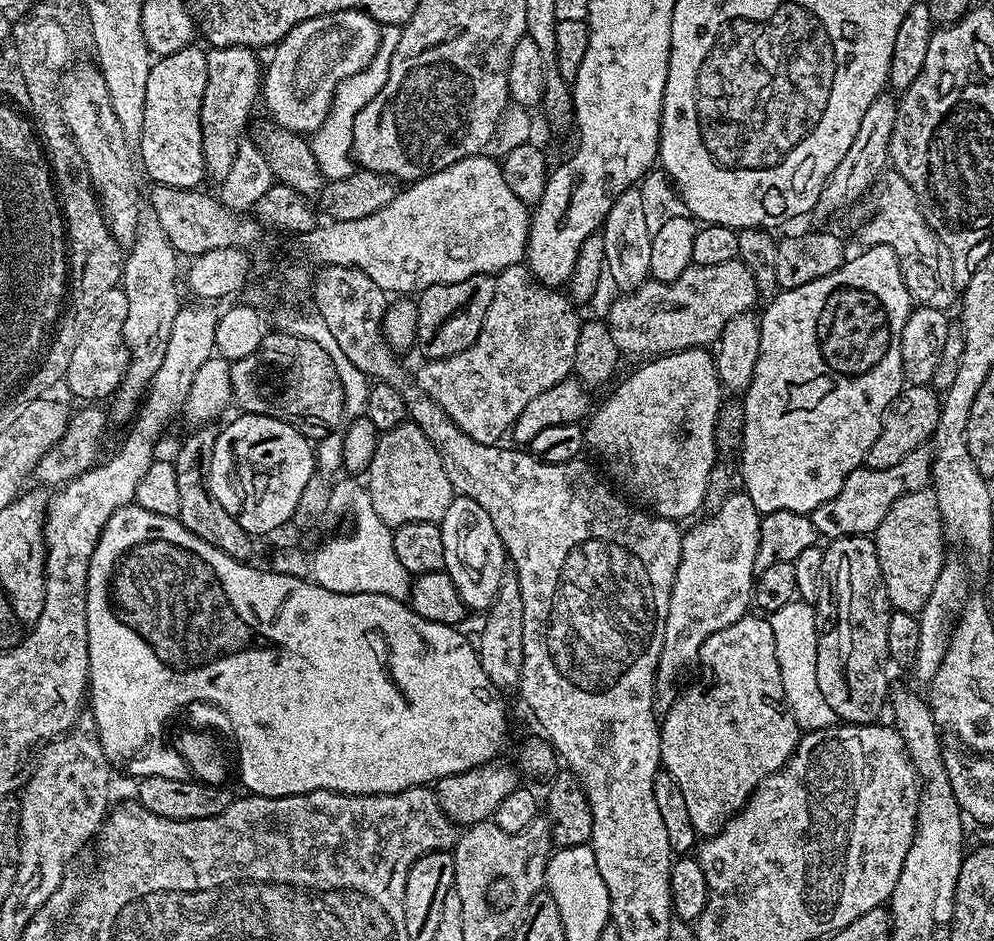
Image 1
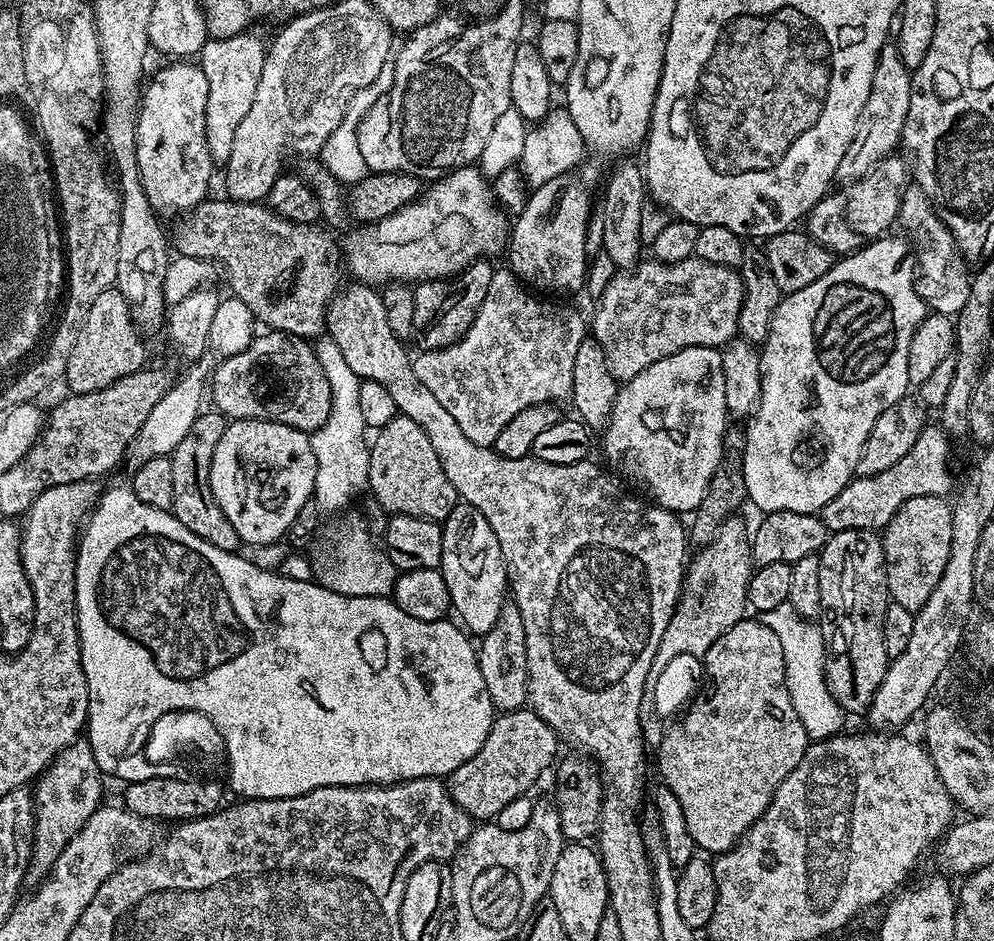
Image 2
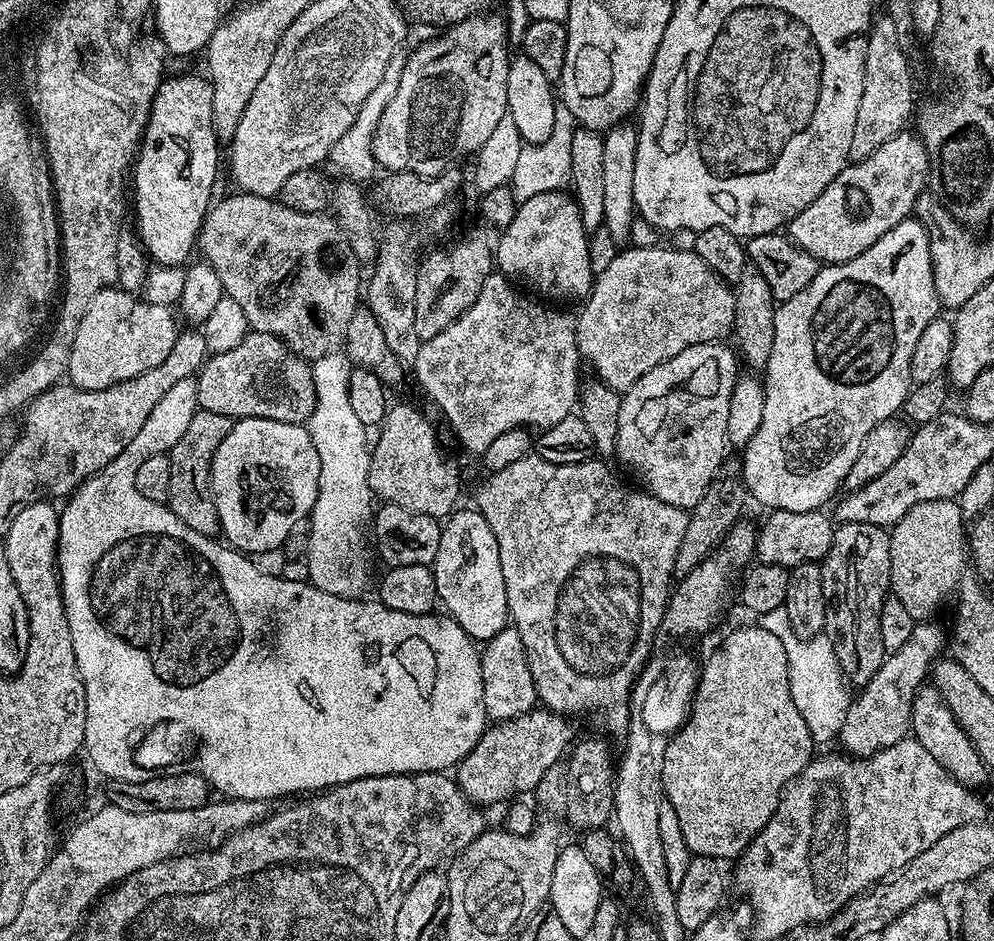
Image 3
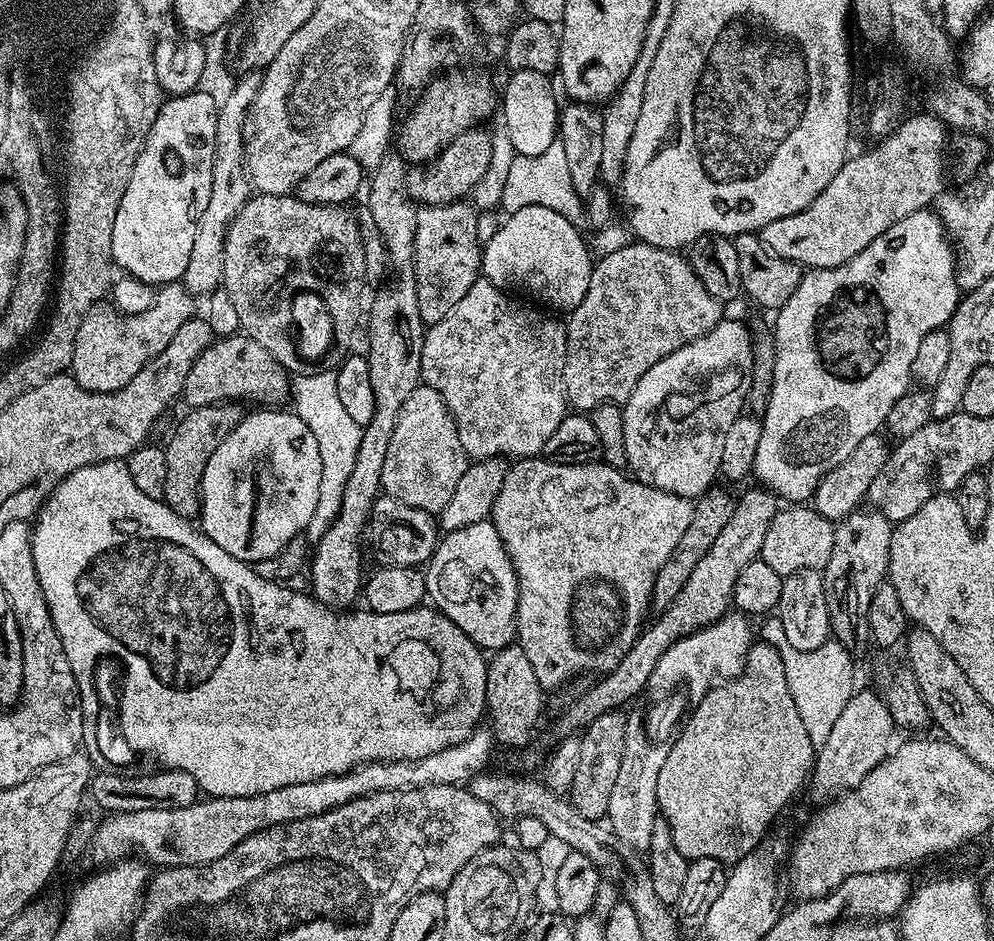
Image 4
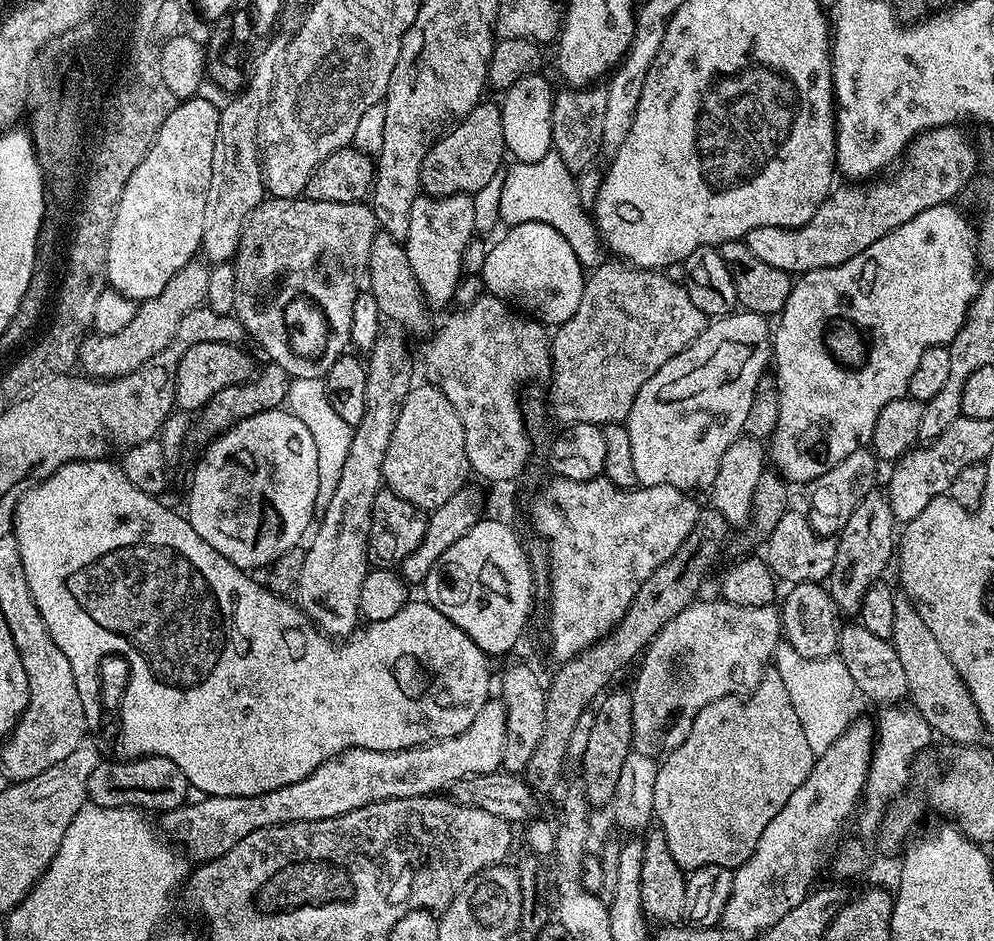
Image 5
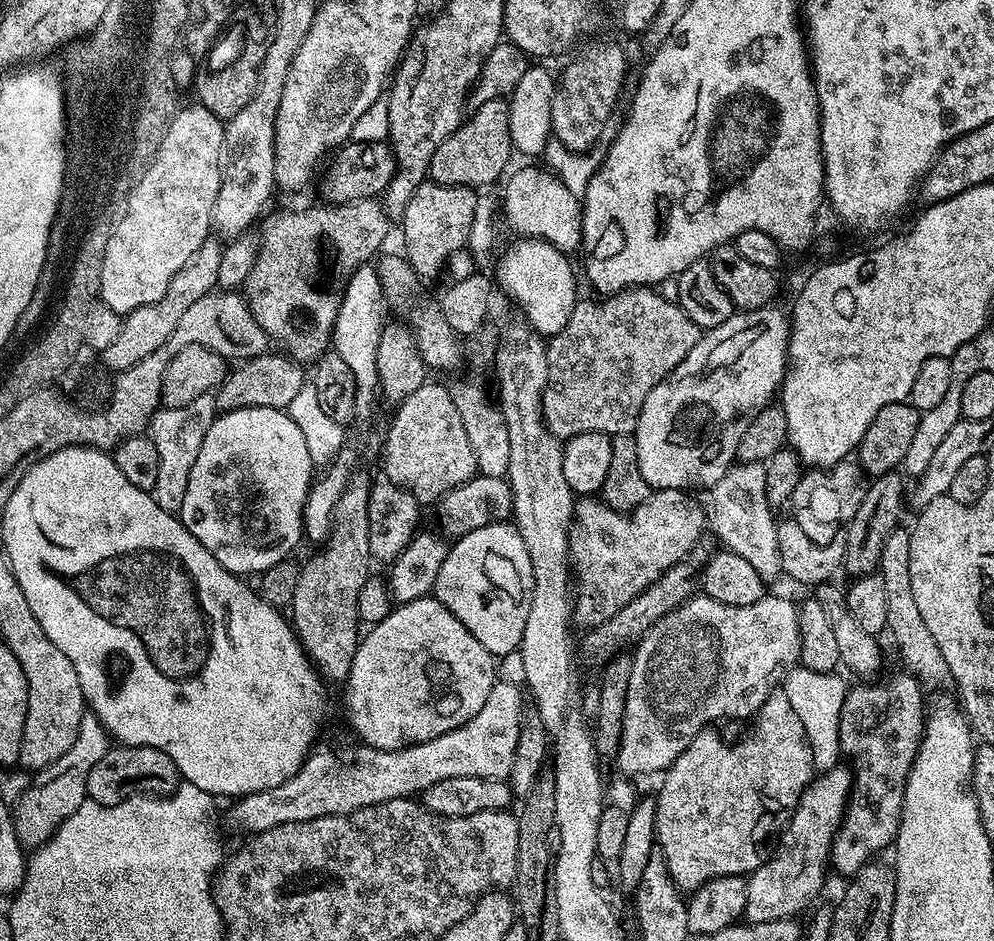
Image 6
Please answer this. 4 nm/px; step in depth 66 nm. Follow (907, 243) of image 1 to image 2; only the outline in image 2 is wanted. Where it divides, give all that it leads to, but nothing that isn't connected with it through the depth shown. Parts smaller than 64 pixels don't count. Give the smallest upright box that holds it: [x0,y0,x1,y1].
[898,182,972,318]

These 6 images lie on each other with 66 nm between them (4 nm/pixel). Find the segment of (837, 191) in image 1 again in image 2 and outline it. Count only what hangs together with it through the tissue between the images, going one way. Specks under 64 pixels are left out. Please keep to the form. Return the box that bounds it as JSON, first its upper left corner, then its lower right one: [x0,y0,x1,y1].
[837,43,912,181]

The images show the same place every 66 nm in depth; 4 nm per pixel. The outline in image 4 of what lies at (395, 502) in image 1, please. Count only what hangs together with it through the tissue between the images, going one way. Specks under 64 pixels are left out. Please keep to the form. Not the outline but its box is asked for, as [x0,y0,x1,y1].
[380,386,469,514]

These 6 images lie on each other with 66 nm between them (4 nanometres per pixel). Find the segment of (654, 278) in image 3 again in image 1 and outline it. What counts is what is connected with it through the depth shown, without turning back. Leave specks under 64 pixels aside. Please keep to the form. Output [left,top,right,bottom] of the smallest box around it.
[606,258,758,358]

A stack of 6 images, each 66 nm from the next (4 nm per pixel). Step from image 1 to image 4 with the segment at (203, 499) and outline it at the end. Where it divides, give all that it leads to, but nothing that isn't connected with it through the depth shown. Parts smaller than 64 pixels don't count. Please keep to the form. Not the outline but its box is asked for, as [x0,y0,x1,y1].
[163,402,246,518]

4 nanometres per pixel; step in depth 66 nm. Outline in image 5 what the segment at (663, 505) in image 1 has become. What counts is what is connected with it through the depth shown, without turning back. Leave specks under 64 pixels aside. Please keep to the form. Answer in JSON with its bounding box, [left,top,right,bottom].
[626,311,772,489]

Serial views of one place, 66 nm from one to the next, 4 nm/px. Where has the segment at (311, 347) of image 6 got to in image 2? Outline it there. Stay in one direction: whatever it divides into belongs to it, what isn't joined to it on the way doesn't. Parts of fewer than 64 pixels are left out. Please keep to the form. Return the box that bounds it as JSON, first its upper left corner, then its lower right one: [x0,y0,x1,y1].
[175,198,342,338]

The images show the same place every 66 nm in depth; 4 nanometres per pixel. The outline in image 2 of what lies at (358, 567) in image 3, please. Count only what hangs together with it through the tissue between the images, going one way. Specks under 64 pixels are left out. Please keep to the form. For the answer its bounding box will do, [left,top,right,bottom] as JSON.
[311,336,369,514]

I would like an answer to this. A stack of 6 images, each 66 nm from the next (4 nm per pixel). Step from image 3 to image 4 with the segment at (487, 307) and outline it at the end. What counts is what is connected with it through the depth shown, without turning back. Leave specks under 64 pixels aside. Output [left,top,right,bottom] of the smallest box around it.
[420,278,569,462]

